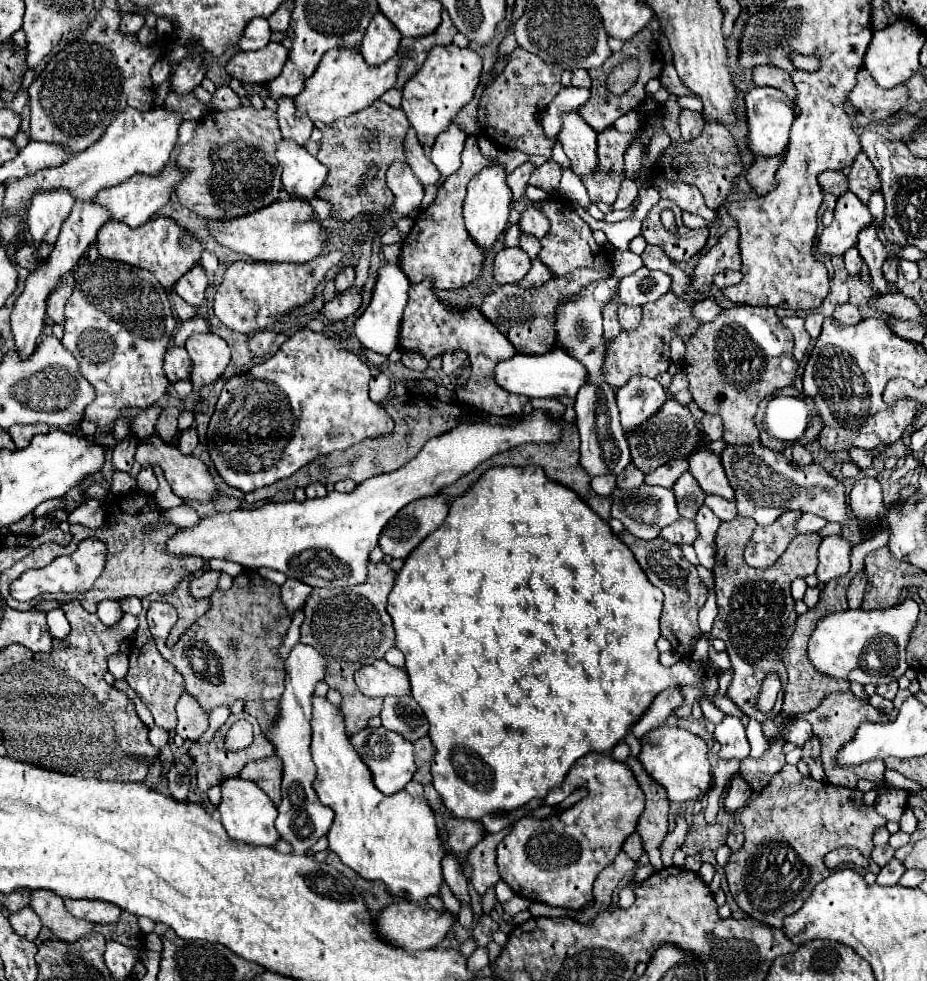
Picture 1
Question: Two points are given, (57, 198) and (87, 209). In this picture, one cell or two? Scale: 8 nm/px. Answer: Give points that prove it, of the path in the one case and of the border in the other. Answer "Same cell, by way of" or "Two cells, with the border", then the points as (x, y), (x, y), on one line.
Two cells, with the border (50, 247), (55, 245), (61, 226), (71, 213), (76, 199)

